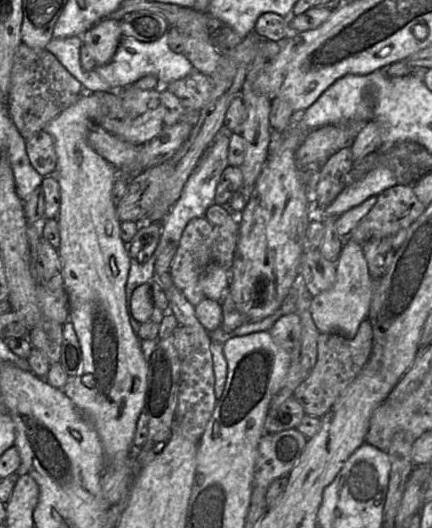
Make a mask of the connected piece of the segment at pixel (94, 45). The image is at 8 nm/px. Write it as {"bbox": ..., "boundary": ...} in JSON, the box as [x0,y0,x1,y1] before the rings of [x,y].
{"bbox":[82,17,122,66],"boundary":[[[107,17],[87,30],[82,39],[100,66],[112,60],[122,36],[120,21]]]}

